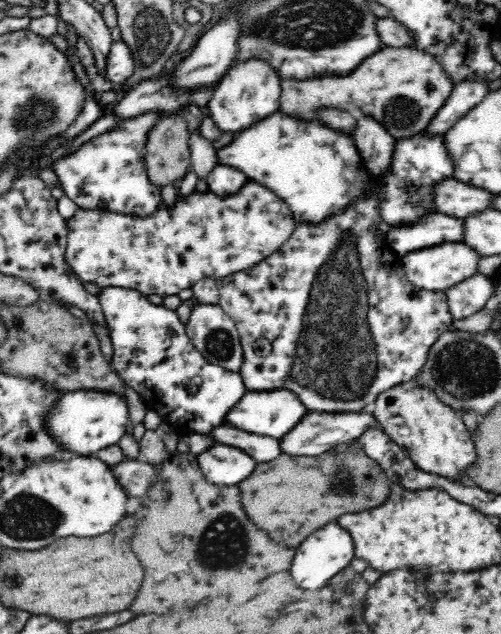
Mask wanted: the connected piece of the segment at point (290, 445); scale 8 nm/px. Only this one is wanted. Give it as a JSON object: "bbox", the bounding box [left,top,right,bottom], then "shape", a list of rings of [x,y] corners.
{"bbox":[280,411,383,456],"shape":[[[311,411],[280,442],[282,442],[282,450],[288,452],[288,454],[294,454],[294,456],[318,456],[318,454],[329,451],[337,444],[353,442],[359,436],[362,436],[366,430],[374,430],[374,428],[383,430],[380,421],[376,419],[376,415],[373,412],[331,413],[322,411],[317,414]]]}

